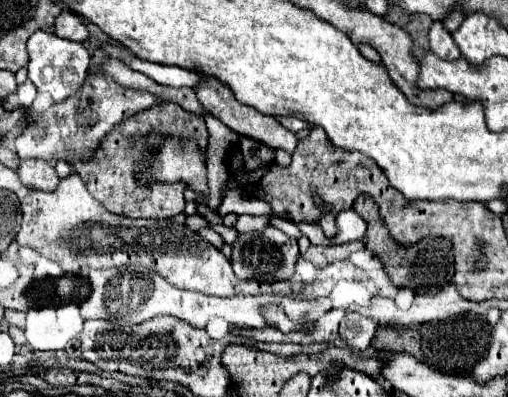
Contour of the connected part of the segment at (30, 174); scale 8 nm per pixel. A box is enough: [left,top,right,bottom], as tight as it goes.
[19,159,61,191]

